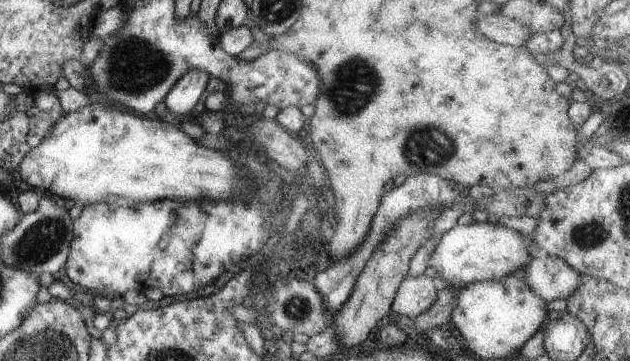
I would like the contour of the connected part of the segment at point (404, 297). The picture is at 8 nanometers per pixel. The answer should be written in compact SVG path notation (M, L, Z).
M406 274L396 292L392 311L415 318L423 314L436 300L440 290L439 283L430 274L417 278Z

